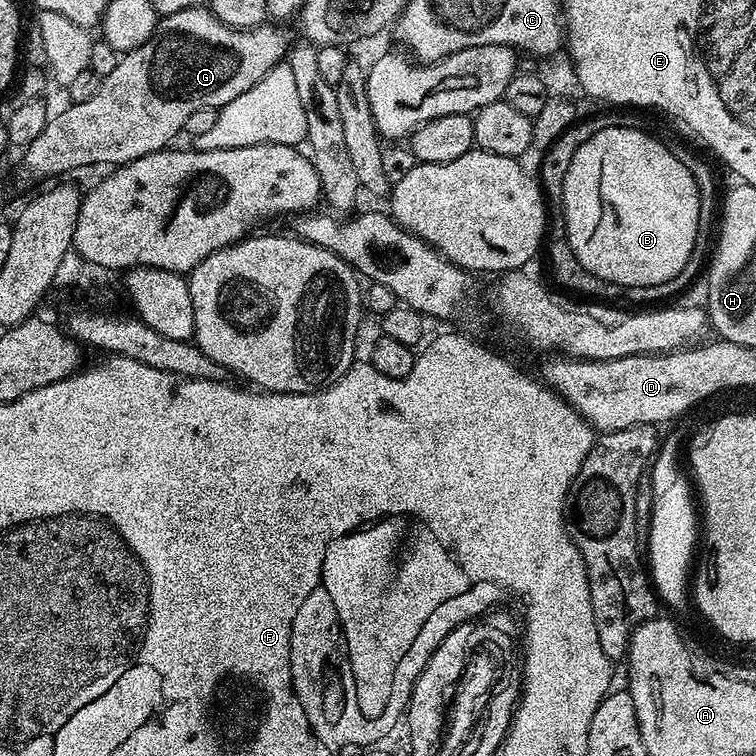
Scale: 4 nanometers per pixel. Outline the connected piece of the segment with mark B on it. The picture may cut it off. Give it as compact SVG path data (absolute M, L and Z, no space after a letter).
M600 128L589 131L588 137L578 146L574 153L574 158L570 158L570 170L566 170L564 175L564 185L562 186L562 217L564 216L563 235L568 238L570 250L574 250L574 258L590 270L598 278L606 282L614 282L618 286L658 286L670 282L690 262L690 258L696 253L696 245L700 240L700 195L698 186L694 182L694 174L682 166L682 162L676 157L675 151L671 147L667 148L660 140L655 140L648 132L643 132L640 128Z

